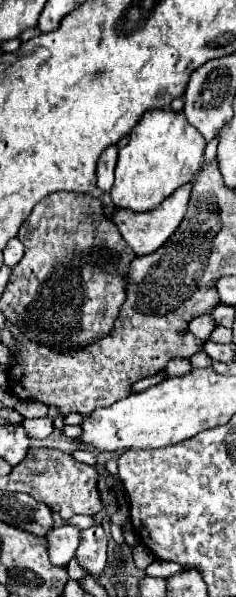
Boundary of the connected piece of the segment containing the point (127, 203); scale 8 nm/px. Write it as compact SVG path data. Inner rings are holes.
M170 109L144 113L140 123L130 131L128 145L118 153L116 181L110 191L114 207L152 211L178 187L194 181L196 171L202 165L204 147L204 137L186 121L184 113L174 113Z

